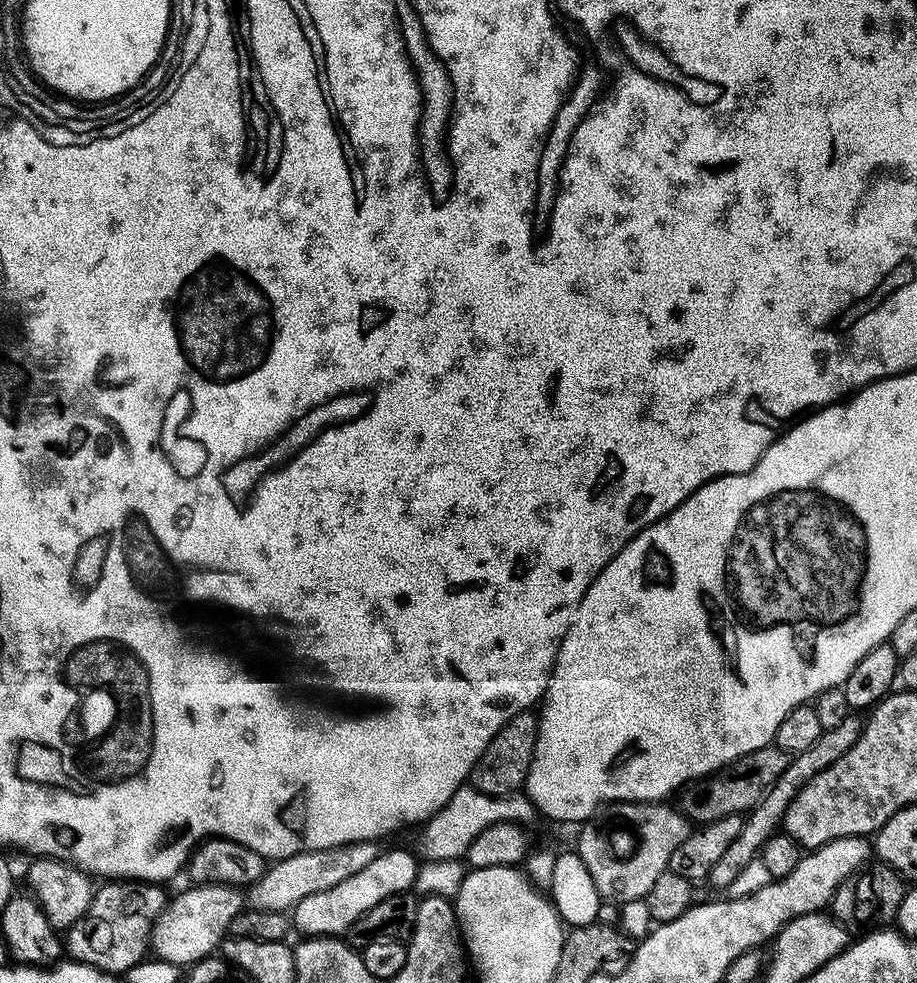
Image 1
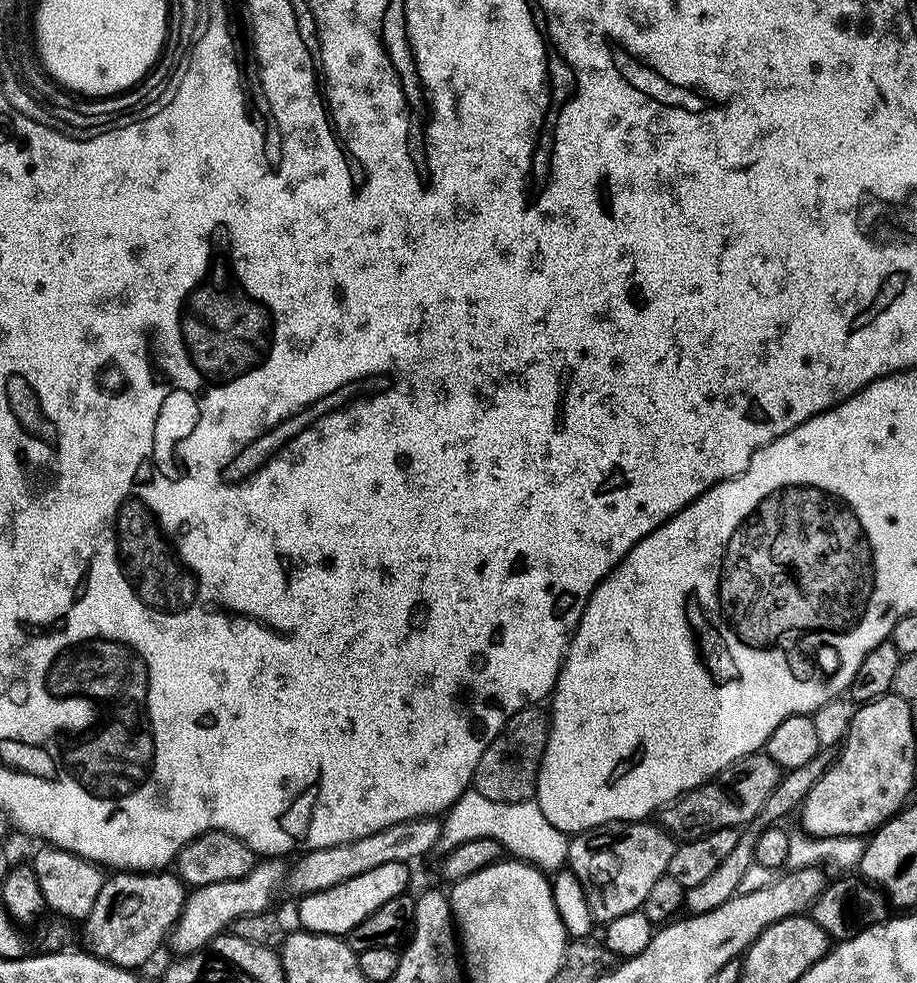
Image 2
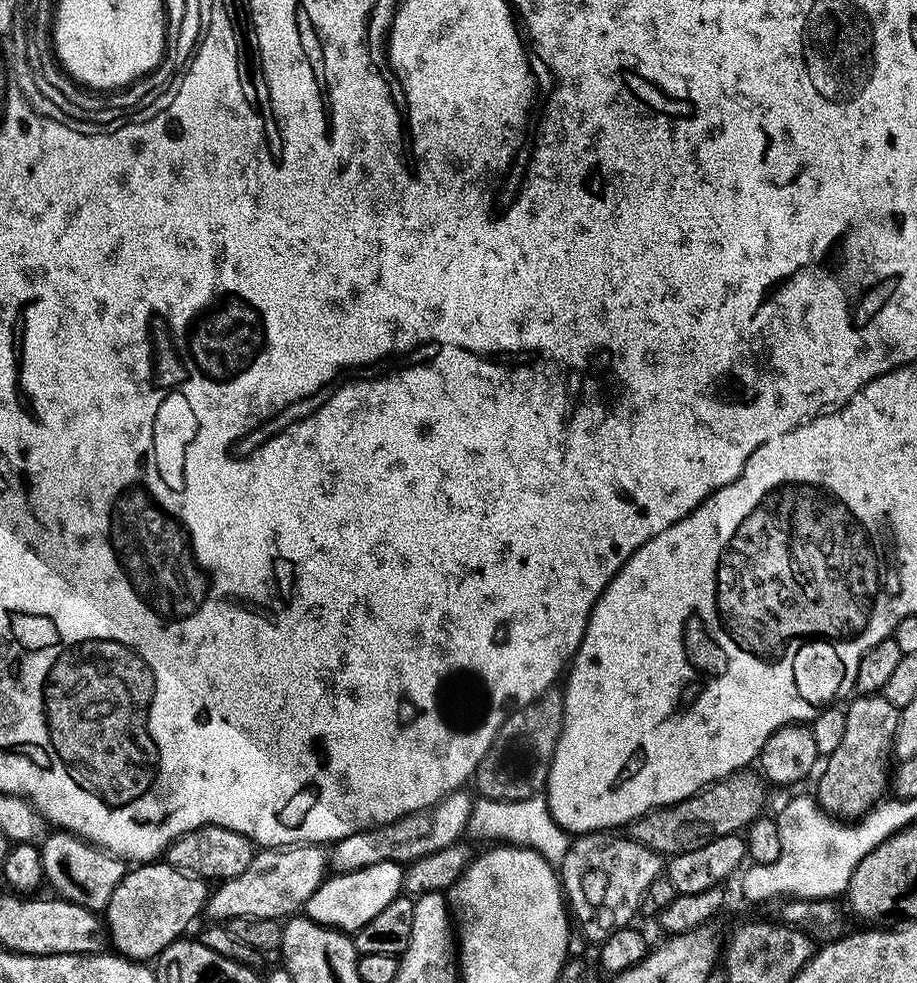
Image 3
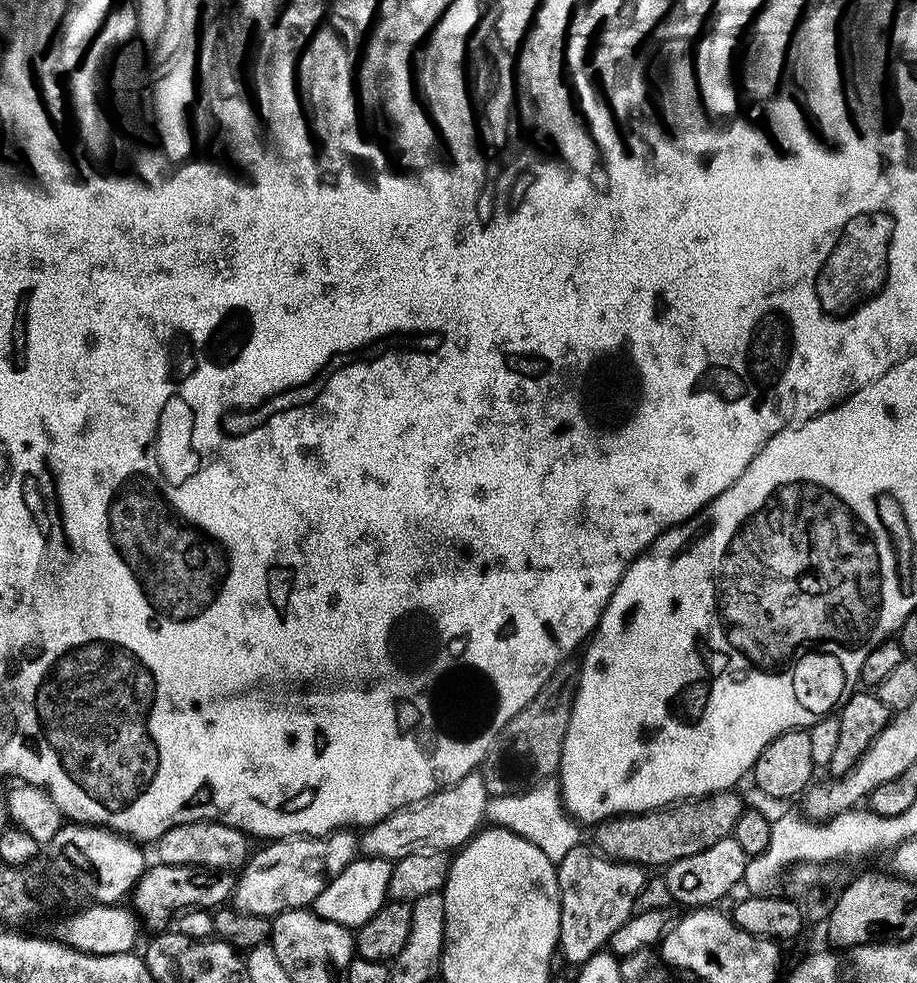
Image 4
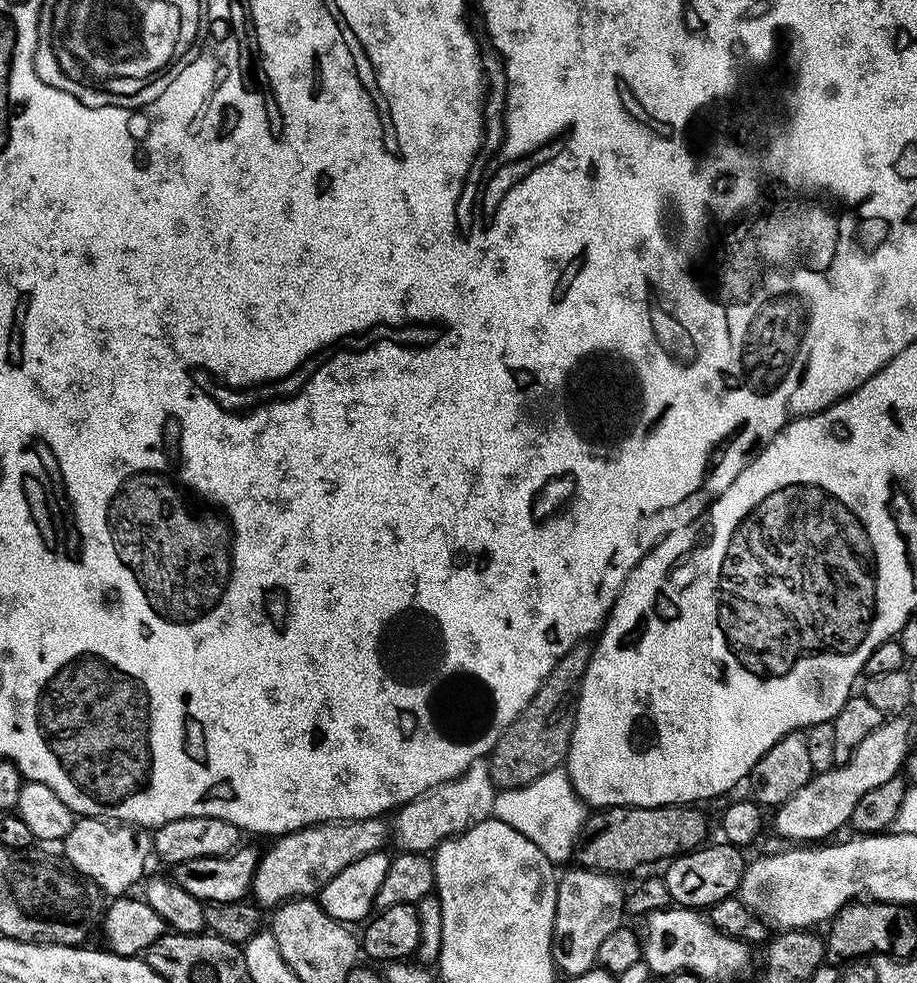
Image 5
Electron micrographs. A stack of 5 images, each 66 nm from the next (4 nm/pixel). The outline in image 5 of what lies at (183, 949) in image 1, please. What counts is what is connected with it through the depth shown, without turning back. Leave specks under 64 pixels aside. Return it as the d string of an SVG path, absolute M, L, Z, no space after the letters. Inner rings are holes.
M381 817L335 821L331 824L311 825L275 839L274 846L259 857L250 891L255 903L262 908L276 908L290 899L317 895L326 882L350 862L385 847L386 840L388 842L390 838L390 828L385 822Z

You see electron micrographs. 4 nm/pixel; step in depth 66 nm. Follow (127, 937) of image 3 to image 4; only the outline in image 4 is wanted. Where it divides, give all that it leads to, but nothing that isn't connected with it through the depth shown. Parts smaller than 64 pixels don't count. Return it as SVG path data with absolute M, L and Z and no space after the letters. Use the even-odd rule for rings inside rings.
M153 863L139 879L132 892L136 914L148 920L151 931L163 931L170 916L187 908L212 910L221 907L231 899L235 877L229 871L212 871L199 866L166 865Z

